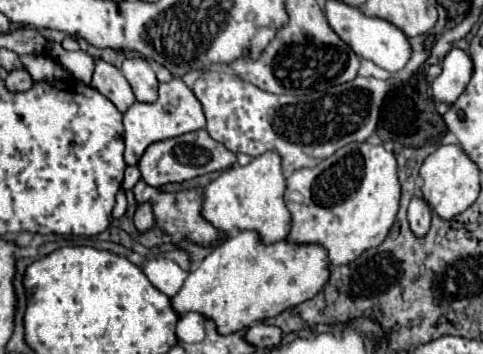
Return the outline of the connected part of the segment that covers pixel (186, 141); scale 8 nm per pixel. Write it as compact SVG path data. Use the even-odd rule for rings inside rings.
M197 130L197 132L189 132L185 136L153 142L145 150L145 156L141 156L139 170L141 170L143 180L149 186L159 188L159 186L165 186L165 184L181 184L185 180L193 180L193 178L203 176L203 174L225 170L225 168L233 166L235 160L237 160L235 154L229 152L223 144L217 144L207 134L207 130Z

